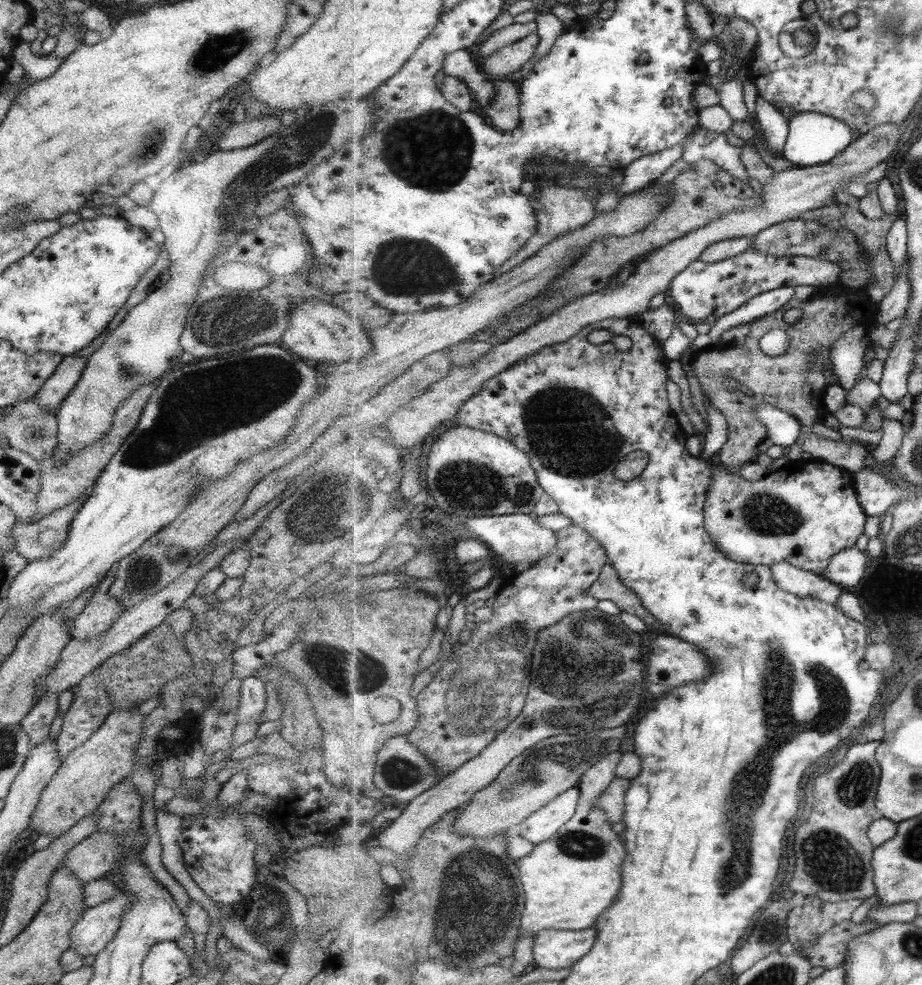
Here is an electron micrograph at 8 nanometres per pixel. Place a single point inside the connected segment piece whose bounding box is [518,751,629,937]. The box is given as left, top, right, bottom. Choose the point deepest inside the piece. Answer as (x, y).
(573, 879)

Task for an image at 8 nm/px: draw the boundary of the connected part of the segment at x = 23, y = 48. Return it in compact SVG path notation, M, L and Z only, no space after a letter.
M21 40L12 50L12 58L25 70L21 82L30 80L32 83L52 76L66 59L56 55L36 56L30 51L30 43Z

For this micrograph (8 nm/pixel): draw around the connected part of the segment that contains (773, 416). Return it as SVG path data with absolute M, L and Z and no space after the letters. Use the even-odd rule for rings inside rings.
M765 402L757 406L756 416L768 426L766 437L776 445L788 448L799 442L802 436L802 422L798 421L798 418Z

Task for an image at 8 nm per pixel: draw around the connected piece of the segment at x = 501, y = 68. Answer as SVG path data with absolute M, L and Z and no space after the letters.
M538 32L506 46L485 59L484 72L495 78L518 78L520 72L538 54L540 45L541 34Z

